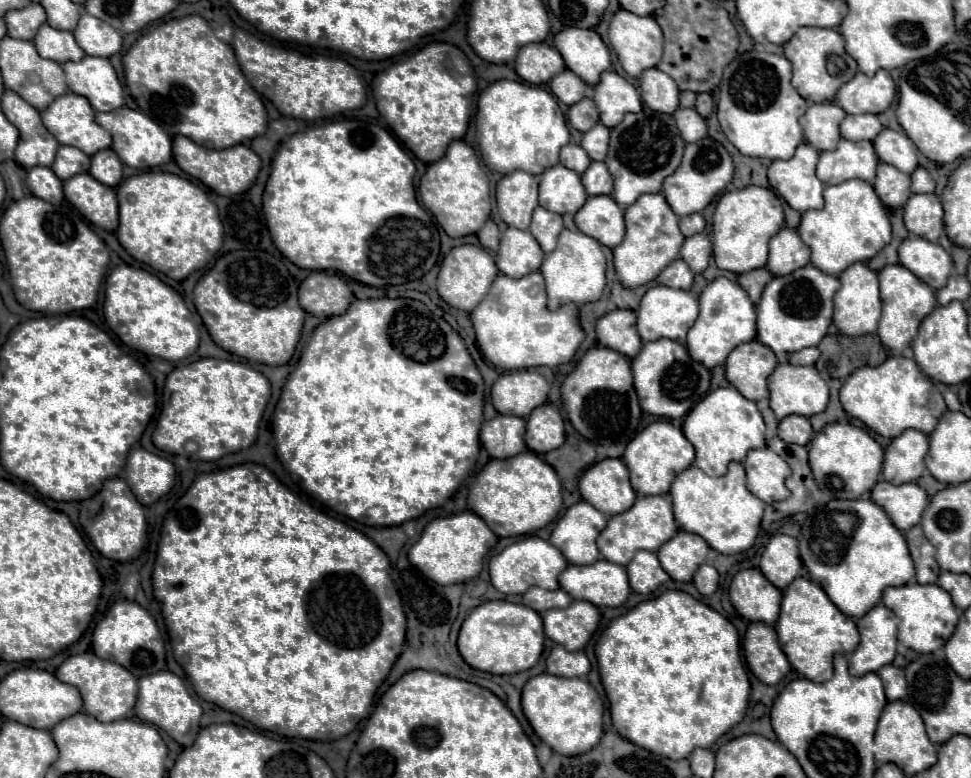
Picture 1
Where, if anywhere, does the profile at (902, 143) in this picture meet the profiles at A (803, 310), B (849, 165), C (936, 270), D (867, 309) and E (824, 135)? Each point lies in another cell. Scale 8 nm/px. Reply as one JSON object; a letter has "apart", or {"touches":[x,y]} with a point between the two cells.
{"A":"apart","B":{"touches":[875,152]},"C":"apart","D":"apart","E":"apart"}

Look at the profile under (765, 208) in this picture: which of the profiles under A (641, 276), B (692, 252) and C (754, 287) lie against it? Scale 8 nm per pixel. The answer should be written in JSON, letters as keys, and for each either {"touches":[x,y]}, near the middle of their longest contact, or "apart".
{"A":"apart","B":{"touches":[711,245]},"C":{"touches":[751,270]}}

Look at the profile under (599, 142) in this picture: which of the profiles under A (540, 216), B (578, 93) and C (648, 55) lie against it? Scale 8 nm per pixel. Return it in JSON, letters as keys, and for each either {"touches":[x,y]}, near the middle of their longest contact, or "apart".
{"A":"apart","B":"apart","C":"apart"}

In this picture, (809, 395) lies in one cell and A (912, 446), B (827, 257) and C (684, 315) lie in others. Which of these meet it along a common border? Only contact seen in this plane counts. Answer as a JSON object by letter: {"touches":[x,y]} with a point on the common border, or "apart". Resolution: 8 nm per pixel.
{"A":"apart","B":"apart","C":"apart"}

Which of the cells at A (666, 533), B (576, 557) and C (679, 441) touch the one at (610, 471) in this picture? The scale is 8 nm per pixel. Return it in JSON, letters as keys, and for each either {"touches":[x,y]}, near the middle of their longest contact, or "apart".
{"A":{"touches":[625,510]},"B":{"touches":[595,508]},"C":{"touches":[629,477]}}

